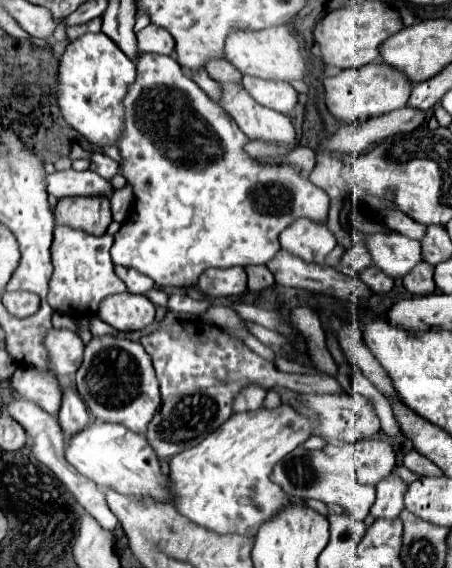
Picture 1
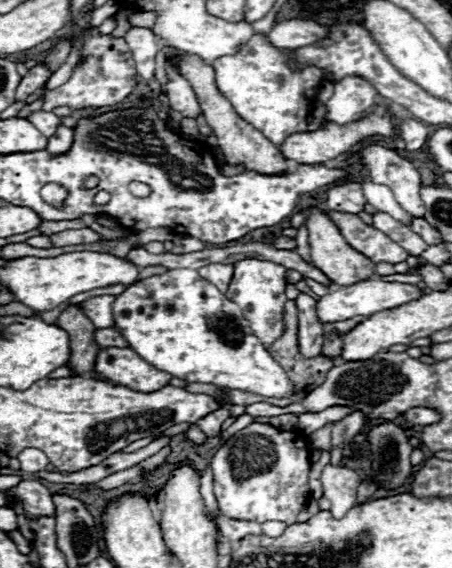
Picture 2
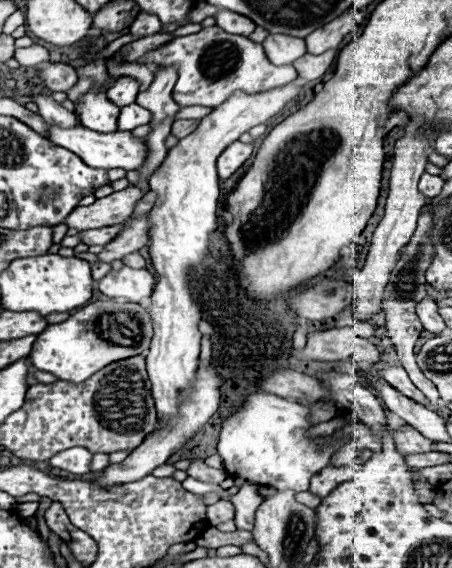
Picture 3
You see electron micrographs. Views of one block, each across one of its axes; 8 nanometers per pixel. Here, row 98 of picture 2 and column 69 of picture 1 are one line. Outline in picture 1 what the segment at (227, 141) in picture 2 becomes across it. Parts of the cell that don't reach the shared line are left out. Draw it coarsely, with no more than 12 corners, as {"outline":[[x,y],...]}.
{"outline":[[62,198],[56,224],[102,236],[108,198]]}

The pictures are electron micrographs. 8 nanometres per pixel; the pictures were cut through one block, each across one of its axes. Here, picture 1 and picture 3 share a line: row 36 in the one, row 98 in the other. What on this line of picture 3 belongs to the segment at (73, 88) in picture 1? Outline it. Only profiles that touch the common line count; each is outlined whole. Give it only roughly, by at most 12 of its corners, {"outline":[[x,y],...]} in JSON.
{"outline":[[108,76],[102,92],[90,90],[74,106],[80,122],[94,132],[116,132],[118,106],[106,90],[118,78]]}

